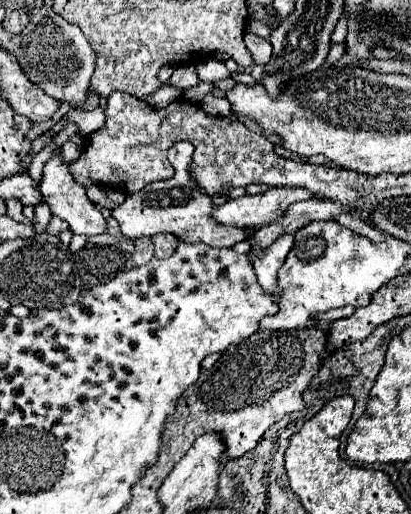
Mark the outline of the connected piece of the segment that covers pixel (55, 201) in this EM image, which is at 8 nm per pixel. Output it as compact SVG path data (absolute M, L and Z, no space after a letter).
M57 151L53 159L47 161L45 169L43 169L43 179L39 183L39 191L43 193L51 213L63 221L69 223L71 231L73 233L79 233L79 235L103 235L105 229L107 229L107 219L99 213L99 209L87 199L85 195L85 189L73 181L69 169L67 169L67 163L63 163L61 159L61 153Z

